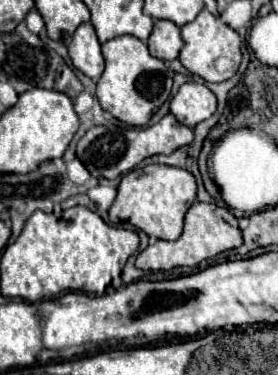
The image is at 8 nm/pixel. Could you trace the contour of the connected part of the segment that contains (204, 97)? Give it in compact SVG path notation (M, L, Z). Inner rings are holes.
M183 83L177 95L171 99L171 113L179 123L195 127L197 123L209 119L217 111L217 97L203 83Z

